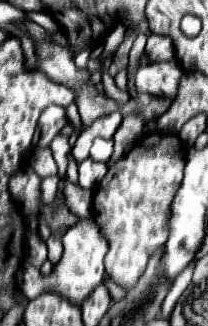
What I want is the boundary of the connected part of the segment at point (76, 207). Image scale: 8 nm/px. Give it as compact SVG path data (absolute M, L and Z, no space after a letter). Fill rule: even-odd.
M66 180L66 196L68 196L68 204L72 206L72 210L76 212L78 218L86 218L90 216L92 212L92 192L90 190L84 190L80 186L74 186Z

